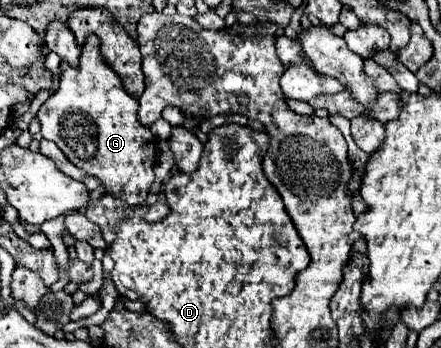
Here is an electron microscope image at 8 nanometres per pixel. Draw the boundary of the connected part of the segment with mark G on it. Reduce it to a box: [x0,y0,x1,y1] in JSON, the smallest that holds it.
[36,33,158,205]

